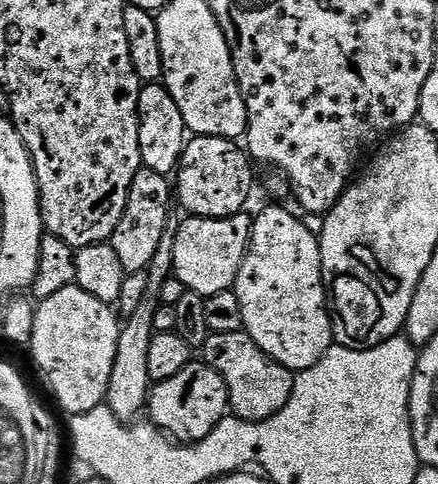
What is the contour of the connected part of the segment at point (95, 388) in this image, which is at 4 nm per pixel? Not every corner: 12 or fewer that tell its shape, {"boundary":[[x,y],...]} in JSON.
{"boundary":[[74,283],[36,310],[33,361],[69,415],[99,407],[121,334]]}

